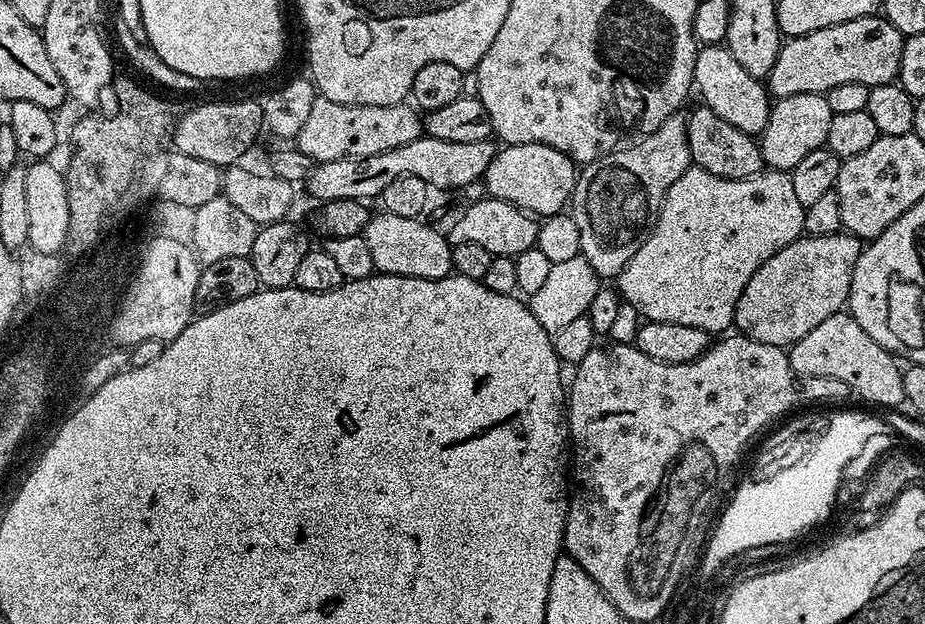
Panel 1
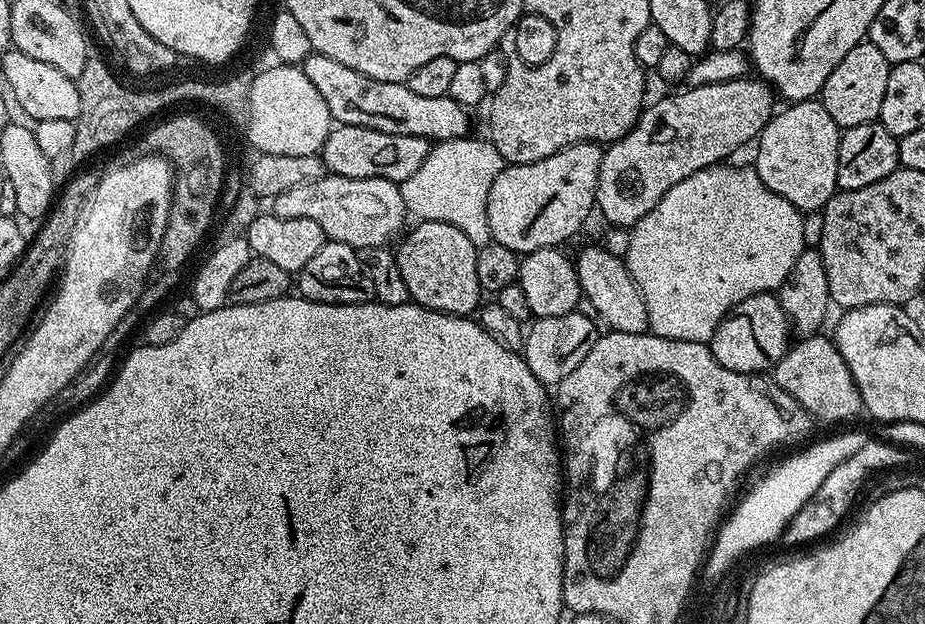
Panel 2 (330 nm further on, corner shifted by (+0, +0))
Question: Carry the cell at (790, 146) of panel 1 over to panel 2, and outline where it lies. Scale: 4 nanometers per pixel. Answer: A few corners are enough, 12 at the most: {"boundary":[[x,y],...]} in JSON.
{"boundary":[[819,99],[777,111],[754,167],[802,214],[838,189],[842,129]]}

